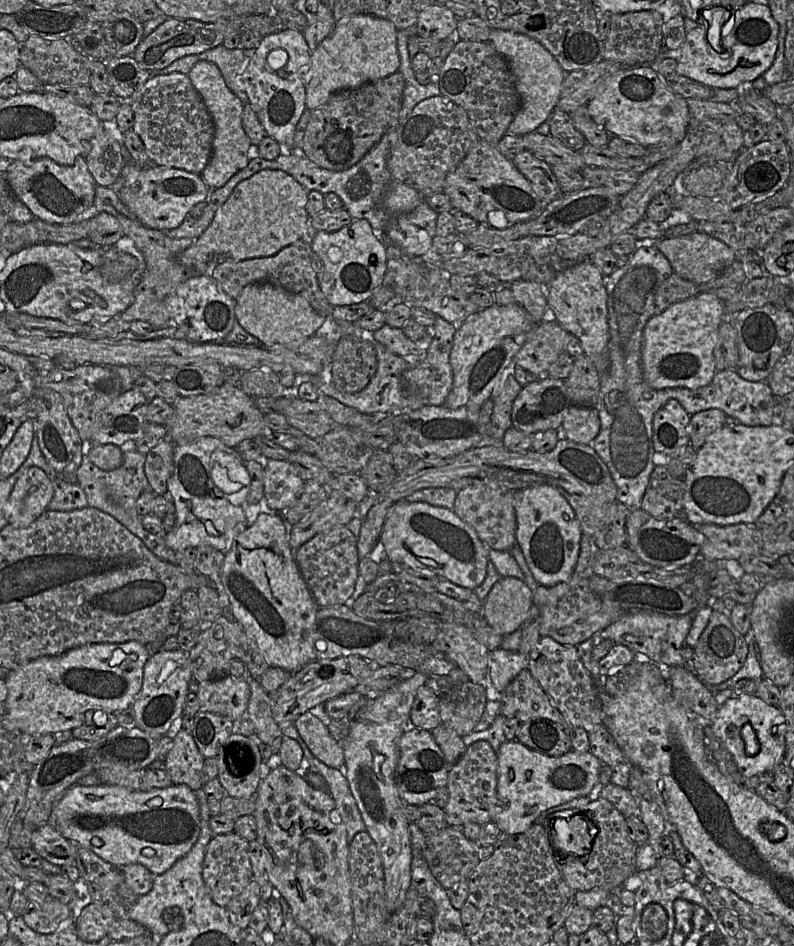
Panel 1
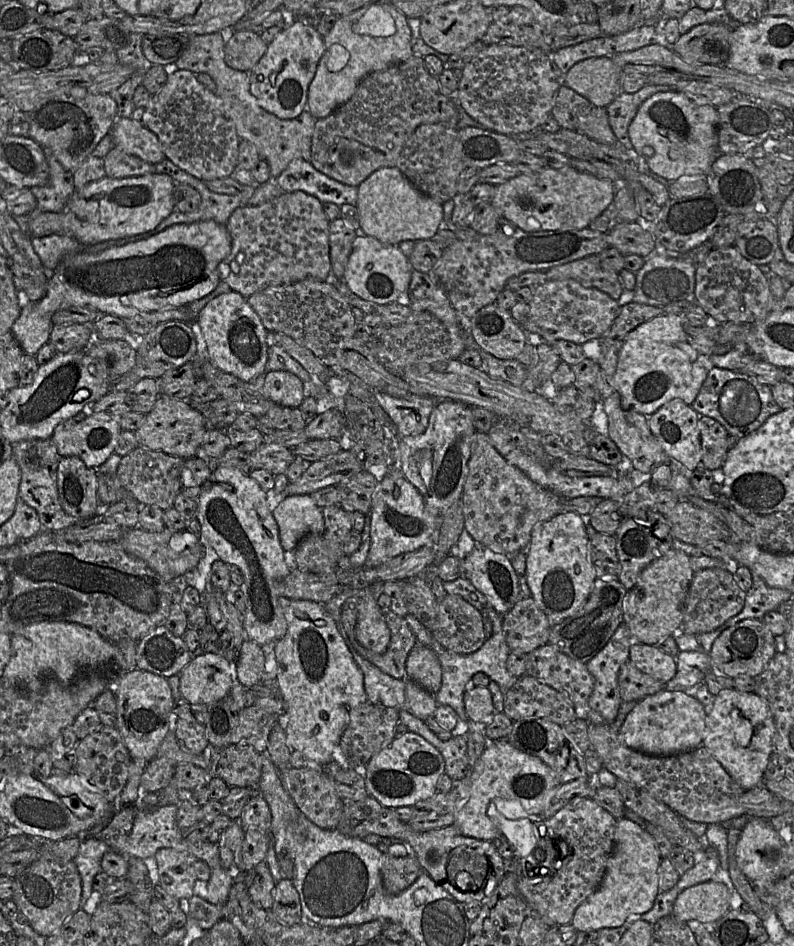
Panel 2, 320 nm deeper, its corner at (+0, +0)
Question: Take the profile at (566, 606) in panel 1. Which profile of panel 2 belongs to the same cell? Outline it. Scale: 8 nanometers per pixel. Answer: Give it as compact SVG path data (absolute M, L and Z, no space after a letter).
M533 596L521 598L503 615L503 632L509 648L524 653L549 643L551 626Z

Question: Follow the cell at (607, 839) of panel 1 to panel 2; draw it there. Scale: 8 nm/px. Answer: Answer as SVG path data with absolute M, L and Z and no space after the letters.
M592 798L574 799L537 826L537 834L555 840L564 839L569 845L567 856L561 856L556 846L556 854L551 863L546 861L545 866L534 869L525 864L528 874L532 872L532 875L520 872L520 863L515 857L506 860L506 872L516 873L520 894L548 926L570 924L577 907L598 889L614 850L616 824L617 819Z

